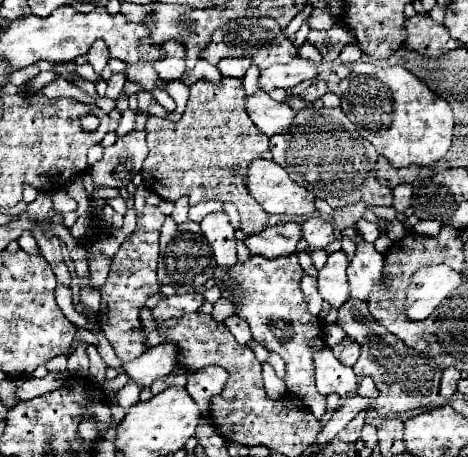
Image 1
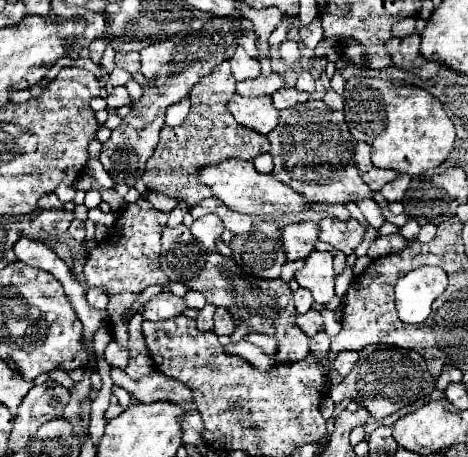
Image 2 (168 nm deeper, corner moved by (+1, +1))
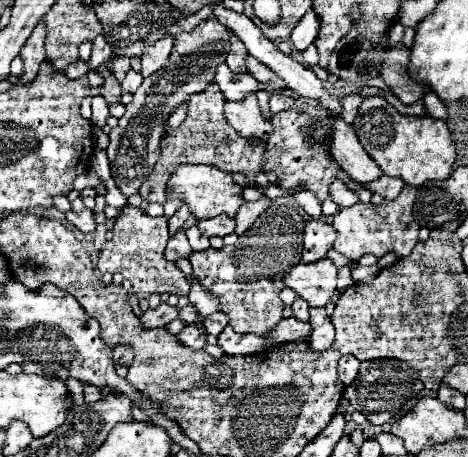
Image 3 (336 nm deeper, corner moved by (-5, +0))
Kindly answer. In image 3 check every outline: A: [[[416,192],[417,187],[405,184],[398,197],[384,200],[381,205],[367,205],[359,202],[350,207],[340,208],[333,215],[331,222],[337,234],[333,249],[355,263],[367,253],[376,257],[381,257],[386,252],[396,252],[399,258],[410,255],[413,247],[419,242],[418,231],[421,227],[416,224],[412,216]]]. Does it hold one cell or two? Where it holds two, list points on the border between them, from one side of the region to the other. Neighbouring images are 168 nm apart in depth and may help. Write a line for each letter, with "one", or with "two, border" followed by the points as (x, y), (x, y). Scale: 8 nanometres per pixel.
A: one

